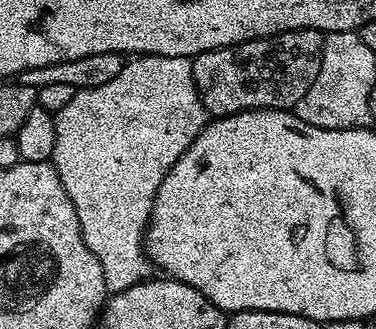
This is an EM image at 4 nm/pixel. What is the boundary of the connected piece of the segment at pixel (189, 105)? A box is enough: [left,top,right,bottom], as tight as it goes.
[51,53,206,294]

